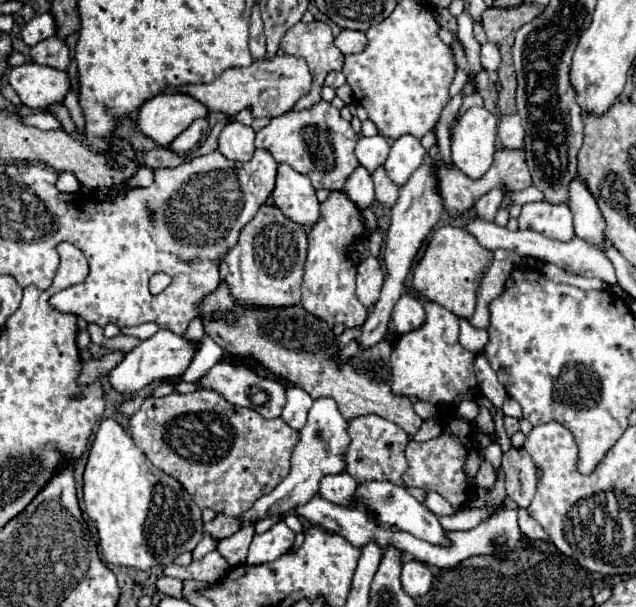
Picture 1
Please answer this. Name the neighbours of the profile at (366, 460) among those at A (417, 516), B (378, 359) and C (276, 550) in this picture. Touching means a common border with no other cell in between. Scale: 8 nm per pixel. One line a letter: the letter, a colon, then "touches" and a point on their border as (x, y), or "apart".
A: touches (381, 480)
B: touches (383, 418)
C: apart

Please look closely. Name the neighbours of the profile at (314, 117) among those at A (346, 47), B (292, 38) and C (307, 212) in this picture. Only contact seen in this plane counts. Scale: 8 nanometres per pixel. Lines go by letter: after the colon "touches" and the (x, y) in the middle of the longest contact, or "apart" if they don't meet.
A: apart
B: touches (306, 108)
C: touches (301, 174)

